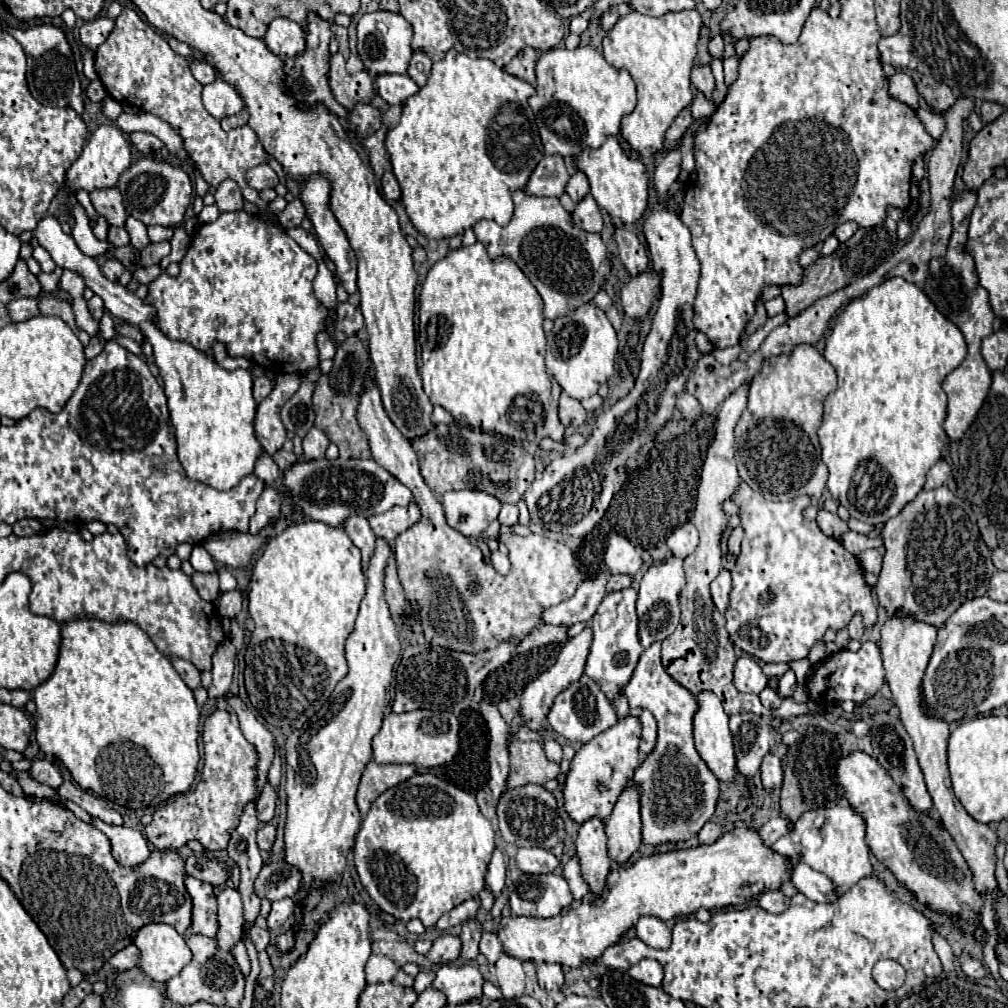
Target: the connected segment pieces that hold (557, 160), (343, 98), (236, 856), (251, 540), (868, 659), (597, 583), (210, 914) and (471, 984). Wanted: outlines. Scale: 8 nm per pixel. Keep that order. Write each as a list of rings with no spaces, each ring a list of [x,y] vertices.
[[[545,155],[531,173],[525,191],[529,195],[539,195],[539,197],[561,197],[567,181],[569,181],[569,173],[565,169],[563,157]]]
[[[329,53],[329,87],[337,103],[347,111],[355,103],[369,103],[373,99],[373,81],[367,71],[347,73],[345,59],[341,53]]]
[[[257,799],[247,803],[247,807],[243,809],[243,815],[239,819],[239,827],[231,833],[231,841],[227,847],[229,857],[241,869],[239,893],[241,893],[243,907],[245,907],[247,927],[251,927],[255,917],[259,915],[259,897],[255,895],[253,883],[255,883],[261,867],[263,867],[263,857],[261,857],[261,851],[259,851],[257,841],[255,841],[255,833],[259,827],[255,803],[257,803]]]
[[[273,525],[257,537],[239,531],[219,531],[215,535],[209,535],[201,545],[207,549],[215,563],[227,567],[245,567],[251,561],[251,555],[265,543],[265,539],[271,537],[271,531]]]
[[[865,641],[861,643],[859,651],[841,649],[829,655],[819,665],[815,665],[811,679],[807,681],[807,691],[809,691],[809,697],[821,699],[821,701],[815,701],[821,707],[823,707],[823,699],[825,703],[835,703],[835,705],[841,705],[843,701],[853,701],[855,705],[863,705],[867,699],[871,699],[881,691],[883,683],[885,683],[885,669],[881,659],[881,649],[875,641]]]
[[[601,567],[591,579],[585,579],[575,595],[559,605],[553,605],[543,611],[541,621],[549,625],[575,625],[587,623],[593,619],[601,599],[605,597],[605,583],[607,583],[607,567]]]
[[[185,873],[185,887],[193,899],[193,917],[191,917],[191,933],[199,933],[205,937],[215,937],[217,933],[217,913],[215,913],[215,893],[209,883],[203,883]]]
[[[445,963],[435,973],[431,987],[445,993],[447,1003],[467,1003],[467,999],[481,999],[483,983],[485,979],[473,963]]]

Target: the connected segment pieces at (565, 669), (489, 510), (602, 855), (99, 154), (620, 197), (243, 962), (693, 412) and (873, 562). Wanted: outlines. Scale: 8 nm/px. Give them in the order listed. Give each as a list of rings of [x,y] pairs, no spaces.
[[[587,623],[587,627],[573,639],[569,639],[565,643],[565,647],[561,649],[561,653],[557,655],[557,661],[551,669],[547,669],[545,673],[541,673],[533,683],[529,683],[521,695],[521,701],[519,701],[519,707],[521,707],[521,715],[525,719],[525,723],[531,725],[531,729],[541,729],[545,725],[545,717],[547,717],[547,711],[551,709],[551,703],[555,699],[557,693],[561,693],[569,683],[577,681],[581,675],[583,675],[583,669],[585,669],[585,663],[587,663],[587,649],[591,647],[591,639],[593,639],[593,631],[591,631],[591,625]]]
[[[449,491],[441,497],[447,525],[471,541],[479,541],[487,525],[497,519],[501,503],[481,491]]]
[[[595,817],[587,819],[579,829],[575,845],[577,845],[577,855],[581,859],[581,871],[589,883],[589,889],[593,893],[601,893],[611,865],[607,851],[605,821]]]
[[[101,125],[91,133],[81,157],[67,169],[65,191],[69,195],[75,195],[79,189],[85,189],[87,193],[91,193],[95,189],[115,187],[117,179],[121,177],[121,173],[129,169],[129,165],[131,165],[131,145],[125,133],[115,125]]]
[[[609,137],[599,149],[585,149],[577,157],[577,169],[587,175],[591,183],[591,195],[597,205],[613,219],[621,221],[623,225],[633,225],[643,217],[649,205],[649,175],[641,161],[633,161],[625,155],[615,137]]]
[[[242,940],[237,942],[237,947],[233,949],[233,955],[235,955],[235,961],[237,961],[239,969],[241,969],[241,971],[243,971],[243,975],[247,977],[247,975],[249,975],[251,965],[249,965],[249,957],[247,957],[247,951],[245,951],[245,945]]]
[[[683,393],[679,399],[677,399],[677,409],[681,411],[681,415],[687,419],[687,421],[697,421],[701,417],[701,407],[699,407],[699,401],[689,395],[689,393]]]
[[[865,549],[863,553],[857,555],[857,559],[865,571],[871,571],[871,573],[881,571],[881,553],[877,549]]]

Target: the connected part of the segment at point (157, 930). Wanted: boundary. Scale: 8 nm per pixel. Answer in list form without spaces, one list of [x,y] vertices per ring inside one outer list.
[[[151,923],[141,927],[135,945],[141,949],[139,967],[153,981],[169,981],[191,961],[191,949],[171,925]]]

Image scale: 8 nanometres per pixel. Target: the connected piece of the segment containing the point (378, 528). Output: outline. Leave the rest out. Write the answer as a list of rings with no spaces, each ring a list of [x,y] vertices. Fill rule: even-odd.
[[[411,503],[409,507],[393,507],[381,515],[373,515],[373,517],[369,517],[369,523],[377,537],[381,537],[389,545],[393,545],[397,535],[401,531],[409,529],[413,523],[417,523],[419,517],[421,517],[419,507],[415,503]]]

